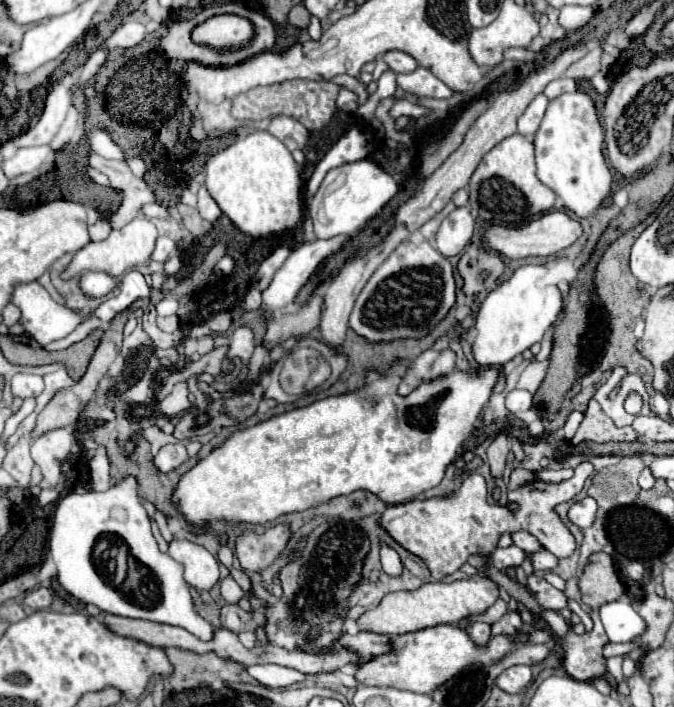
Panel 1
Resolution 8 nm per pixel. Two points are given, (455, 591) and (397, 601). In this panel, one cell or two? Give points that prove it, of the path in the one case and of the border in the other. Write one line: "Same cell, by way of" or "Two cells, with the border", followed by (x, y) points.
Same cell, by way of (426, 604)

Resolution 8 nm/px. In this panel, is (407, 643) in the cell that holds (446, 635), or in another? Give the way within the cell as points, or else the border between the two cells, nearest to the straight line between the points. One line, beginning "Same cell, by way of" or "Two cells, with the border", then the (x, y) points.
Same cell, by way of (426, 651)

